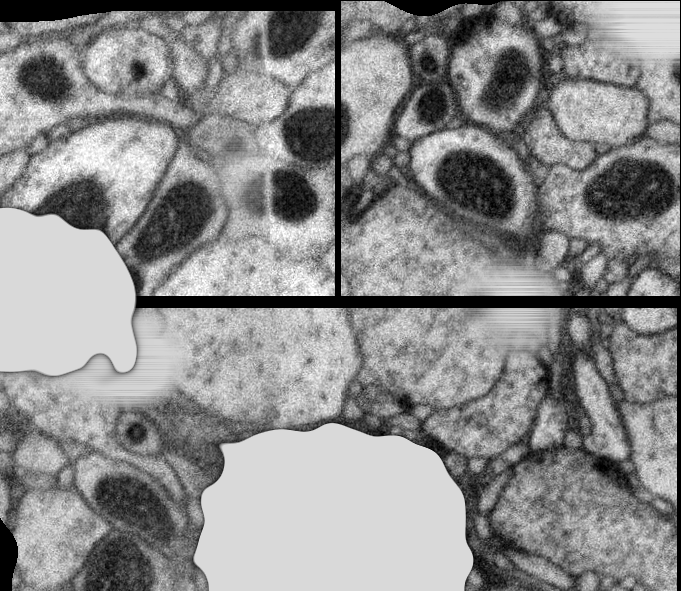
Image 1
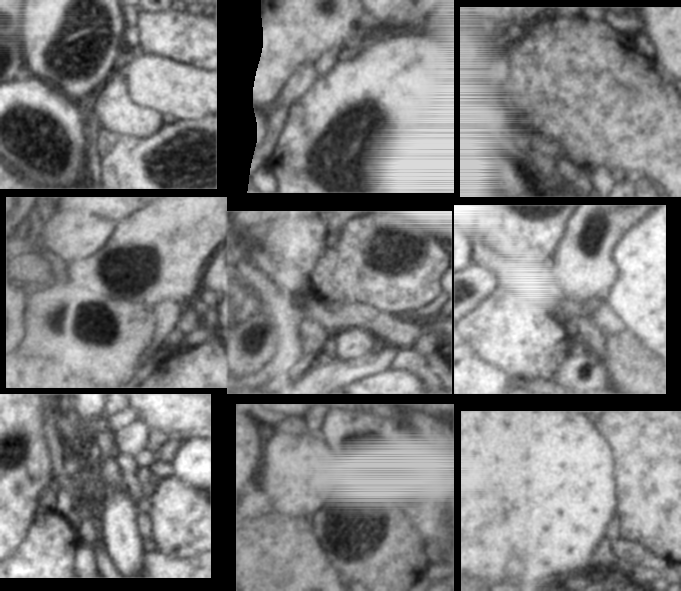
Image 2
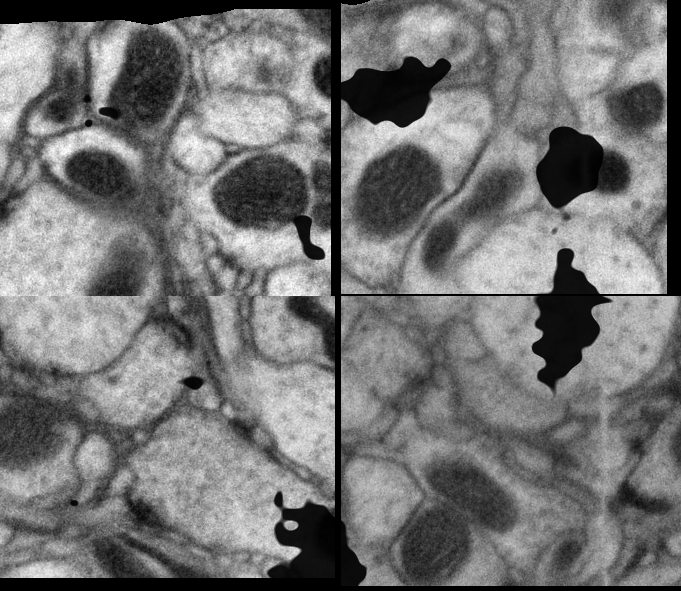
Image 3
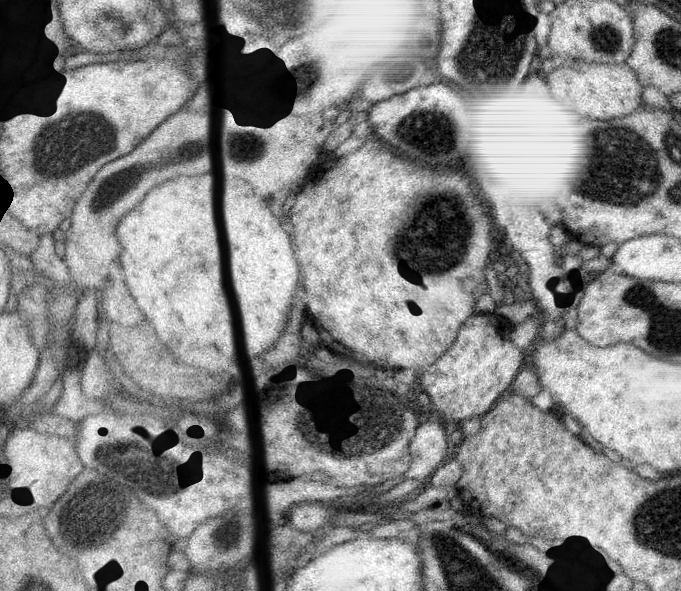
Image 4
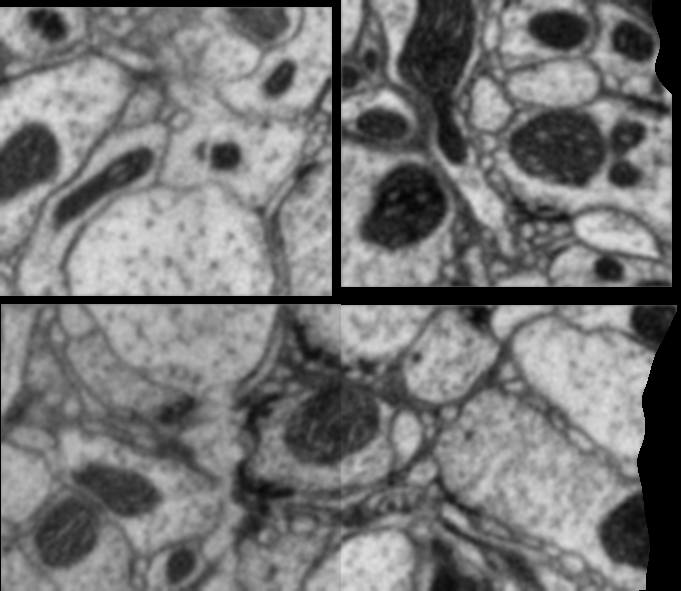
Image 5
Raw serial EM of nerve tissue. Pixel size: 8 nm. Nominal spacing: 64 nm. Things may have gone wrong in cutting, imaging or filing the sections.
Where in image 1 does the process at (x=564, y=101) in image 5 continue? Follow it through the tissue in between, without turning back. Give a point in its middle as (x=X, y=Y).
(x=590, y=111)

